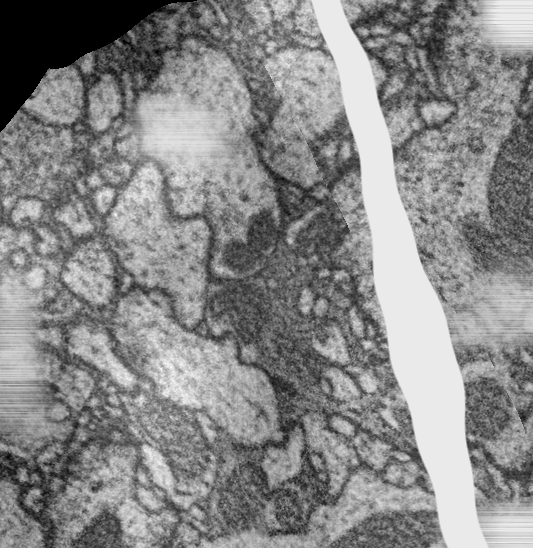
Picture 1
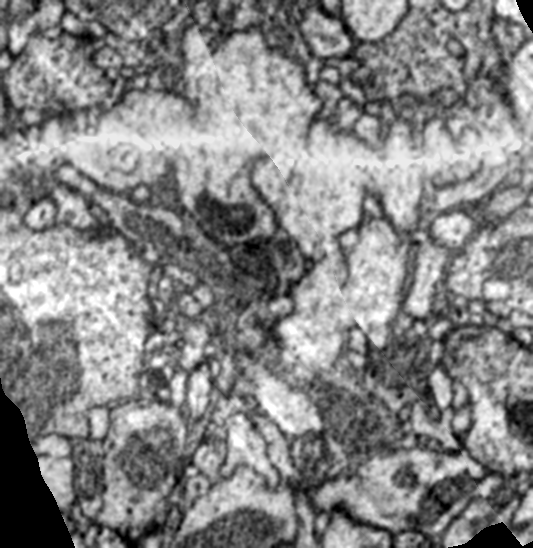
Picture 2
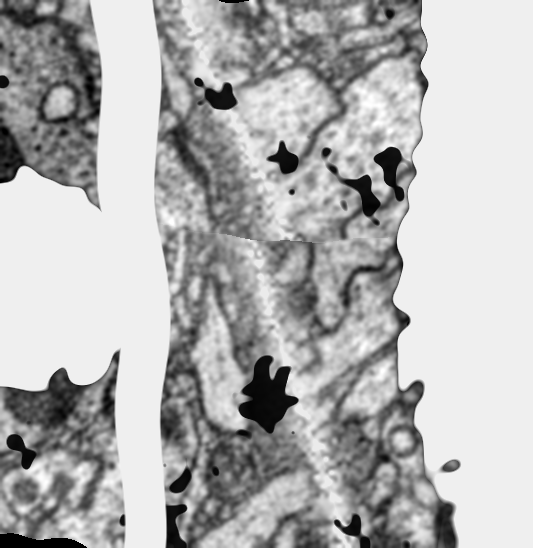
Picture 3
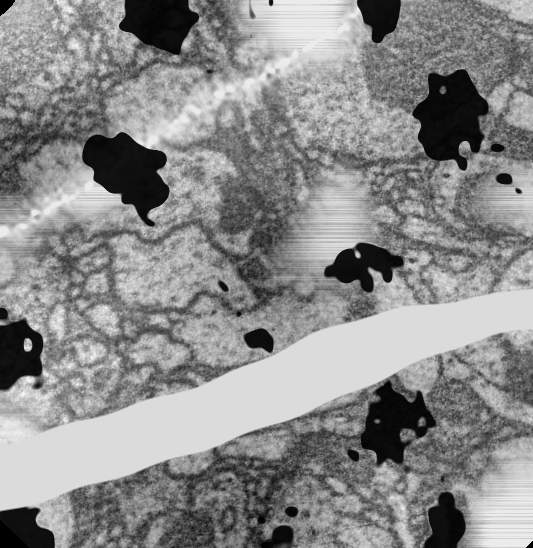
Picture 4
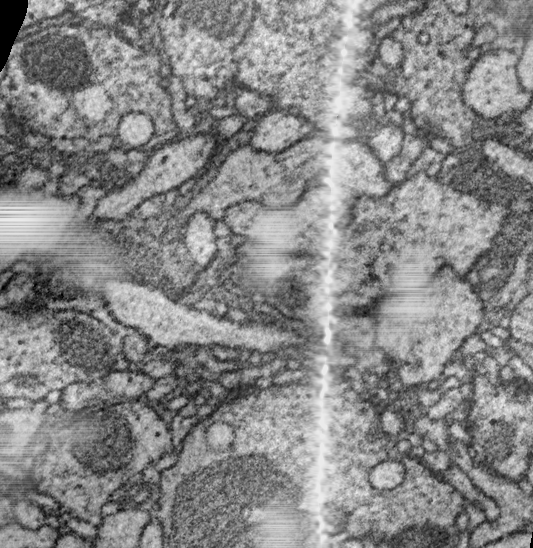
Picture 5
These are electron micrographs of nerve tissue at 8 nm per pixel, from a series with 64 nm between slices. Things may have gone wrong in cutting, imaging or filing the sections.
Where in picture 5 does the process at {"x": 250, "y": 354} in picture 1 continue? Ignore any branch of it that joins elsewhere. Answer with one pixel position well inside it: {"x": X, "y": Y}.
{"x": 200, "y": 241}

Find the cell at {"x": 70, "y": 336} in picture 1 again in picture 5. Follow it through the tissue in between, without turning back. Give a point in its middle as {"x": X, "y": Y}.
{"x": 170, "y": 166}

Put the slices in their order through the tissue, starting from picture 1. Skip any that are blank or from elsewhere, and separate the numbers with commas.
1, 2, 4, 3, 5

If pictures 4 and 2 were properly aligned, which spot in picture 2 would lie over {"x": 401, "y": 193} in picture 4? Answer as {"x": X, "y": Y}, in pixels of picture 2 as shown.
{"x": 167, "y": 375}

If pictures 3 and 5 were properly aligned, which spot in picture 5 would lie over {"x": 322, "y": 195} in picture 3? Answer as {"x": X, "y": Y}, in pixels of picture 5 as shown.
{"x": 357, "y": 266}

